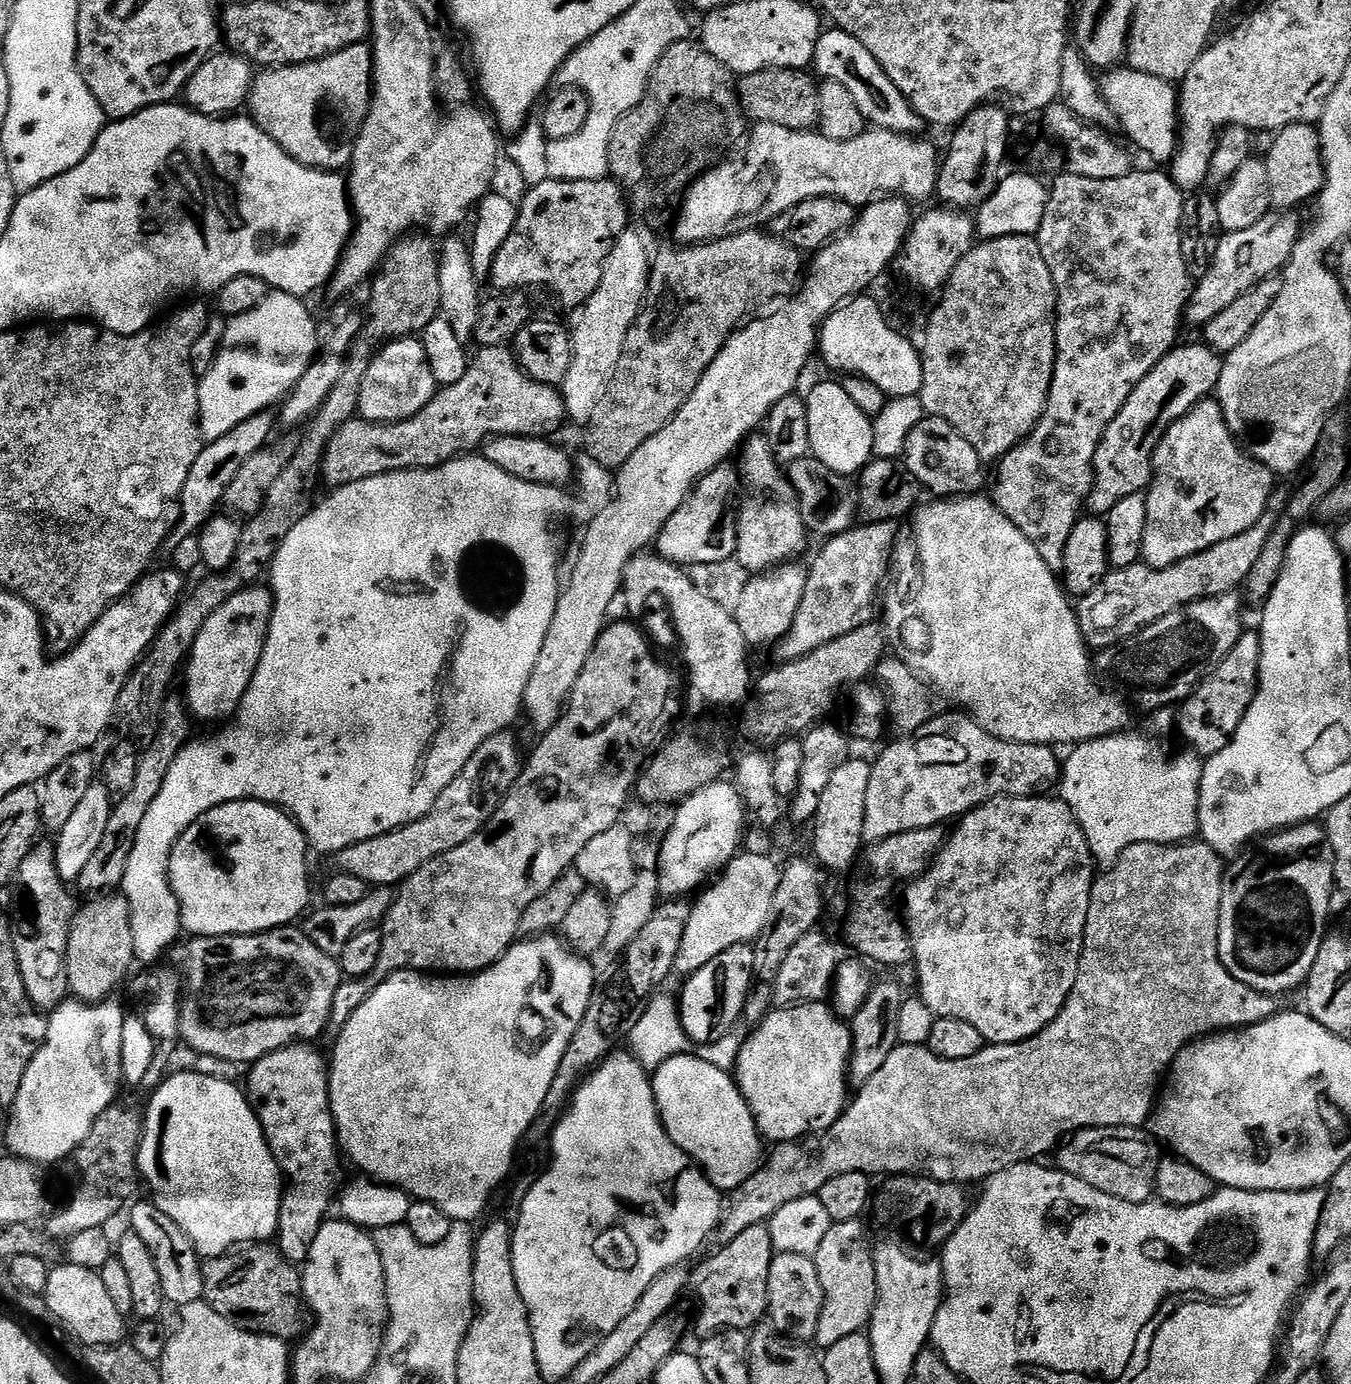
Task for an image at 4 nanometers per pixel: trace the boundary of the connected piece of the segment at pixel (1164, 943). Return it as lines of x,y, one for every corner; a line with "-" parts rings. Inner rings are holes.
1203,840
1184,841
1182,844
1162,843
1134,843
1123,851
1123,854
1106,871
1103,871
1095,883
1092,884
1090,911
1087,915
1086,930
1082,958
1079,959
1078,976
1074,982
1074,989
1066,1000
1066,1006
1058,1014
1058,1018
1030,1039
1018,1043
988,1044
978,1054
970,1058
947,1060
938,1058
927,1046
919,1044
900,1044
886,1058
882,1070
866,1082
851,1097
850,1103
843,1114
834,1122
834,1126
825,1132
817,1132
804,1137
799,1142
780,1142
776,1148
767,1153
766,1159
761,1163
760,1169
735,1192
731,1193
726,1211
723,1213
718,1236
721,1241
727,1242
738,1238
742,1230
755,1224
762,1224
772,1219
776,1211
788,1202
795,1202
800,1198
815,1196
822,1190
830,1178
838,1178
838,1174
861,1172
870,1178
891,1178
905,1174
919,1174
928,1176
931,1180
940,1180
944,1184
958,1184
969,1186
975,1180
987,1181
988,1177
998,1174
1002,1168
1010,1165
1027,1163
1040,1158
1040,1155
1051,1153
1059,1142
1068,1135
1083,1128
1139,1128
1143,1127
1151,1117
1155,1107
1156,1097
1174,1058
1185,1045
1193,1043
1207,1035
1234,1028
1245,1028
1258,1022
1266,1021
1276,1015
1278,1002
1268,993
1254,991
1244,983
1238,983
1227,972
1221,961
1218,950
1218,922
1221,914
1221,898
1224,889
1226,864
1223,857

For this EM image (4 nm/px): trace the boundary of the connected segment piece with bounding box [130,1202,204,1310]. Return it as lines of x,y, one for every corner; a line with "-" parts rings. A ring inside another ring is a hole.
136,1202
131,1205
132,1224
130,1231
142,1238
146,1250
150,1250
150,1258
154,1258
154,1266
158,1266
158,1278
162,1281
162,1294
169,1305
176,1304
177,1309
190,1306
204,1300
204,1266
202,1257
197,1252
190,1238
167,1214
158,1210
155,1202
140,1204

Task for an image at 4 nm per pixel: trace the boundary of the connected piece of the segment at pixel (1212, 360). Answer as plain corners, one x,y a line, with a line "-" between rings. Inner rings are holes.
1203,342
1183,344
1173,348
1138,382
1114,422
1106,426
1104,440
1092,459
1094,475
1087,507
1093,513
1107,514
1120,499
1143,493
1151,485
1152,459
1168,427
1215,393
1224,365
1221,353

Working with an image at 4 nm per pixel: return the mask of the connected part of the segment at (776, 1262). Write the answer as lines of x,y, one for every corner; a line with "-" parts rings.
788,1252
773,1255
770,1262
767,1314
767,1319
772,1320
771,1327
797,1342
815,1341
823,1305
822,1282
818,1278
815,1259
811,1255

